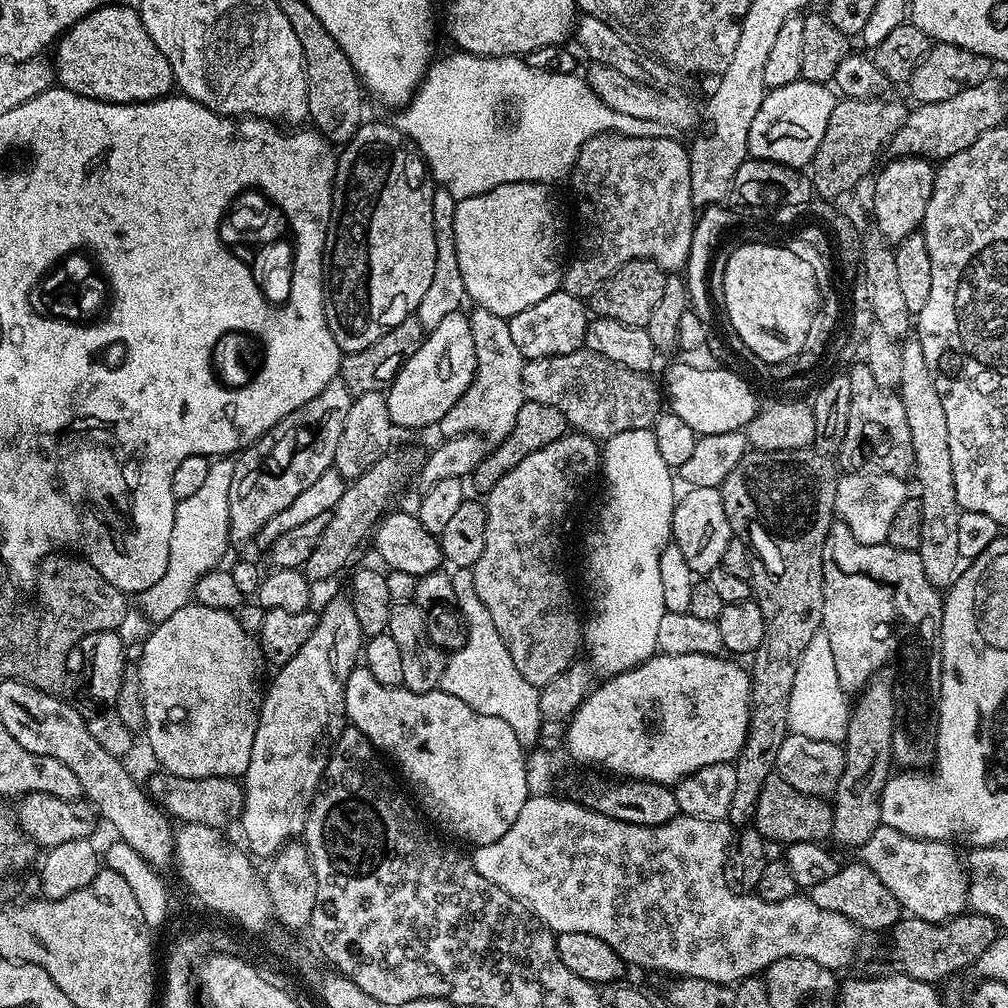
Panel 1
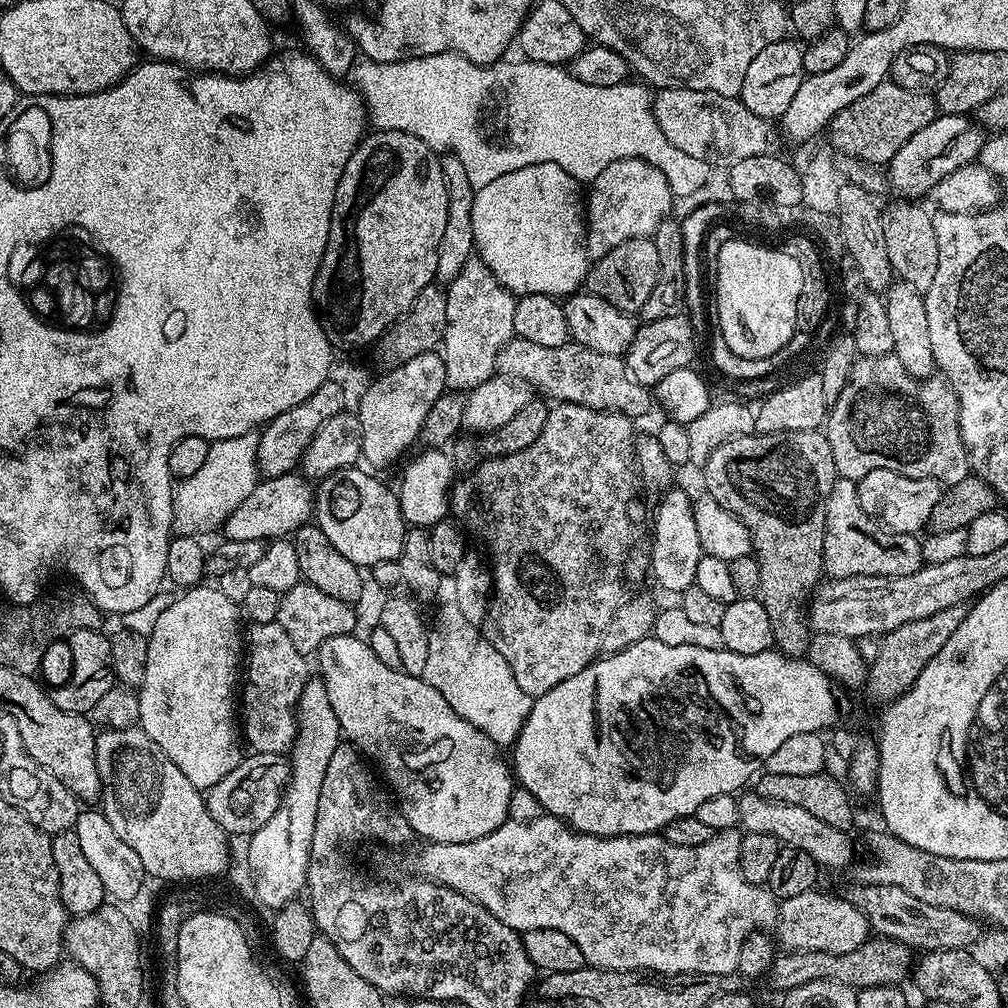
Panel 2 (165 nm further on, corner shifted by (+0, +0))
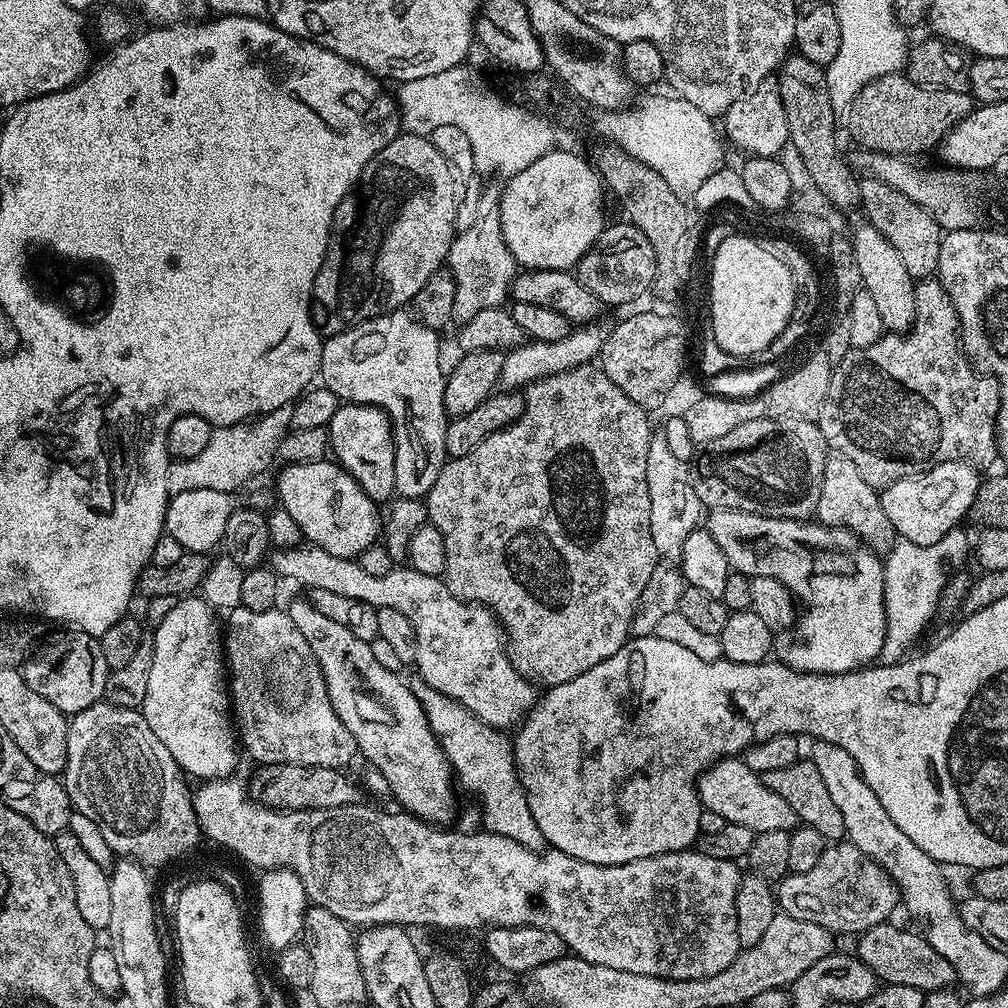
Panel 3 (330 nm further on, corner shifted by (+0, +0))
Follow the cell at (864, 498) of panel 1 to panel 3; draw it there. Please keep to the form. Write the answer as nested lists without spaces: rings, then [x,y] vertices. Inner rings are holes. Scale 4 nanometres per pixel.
[[[965,460],[942,462],[926,473],[926,478],[907,476],[883,485],[880,492],[880,505],[886,510],[886,518],[894,526],[897,537],[901,540],[918,542],[918,546],[930,546],[938,538],[946,538],[950,530],[961,527],[971,513],[972,503],[982,483],[973,465]]]

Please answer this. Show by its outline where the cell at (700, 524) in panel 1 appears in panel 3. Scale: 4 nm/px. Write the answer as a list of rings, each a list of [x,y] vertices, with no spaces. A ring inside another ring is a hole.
[[[714,508],[707,513],[706,527],[709,534],[713,535],[714,542],[718,542],[722,554],[726,554],[726,562],[733,572],[741,572],[749,578],[753,576],[765,576],[766,578],[778,578],[782,586],[786,586],[792,592],[797,601],[800,600],[808,609],[799,613],[798,619],[788,629],[779,633],[774,640],[774,656],[780,663],[790,666],[799,672],[810,674],[842,674],[843,672],[855,672],[856,669],[871,665],[879,657],[882,650],[882,642],[886,638],[886,606],[884,605],[884,562],[877,553],[873,552],[859,536],[854,535],[849,528],[831,528],[819,522],[805,522],[803,520],[783,520],[773,516],[763,516],[753,512],[742,512],[738,508]]]

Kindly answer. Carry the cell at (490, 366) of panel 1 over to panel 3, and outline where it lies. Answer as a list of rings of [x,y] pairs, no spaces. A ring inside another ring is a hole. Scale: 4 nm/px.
[[[485,187],[478,198],[478,214],[466,230],[457,232],[448,251],[446,266],[454,274],[453,321],[463,322],[474,318],[481,310],[501,307],[510,296],[512,279],[516,277],[518,265],[506,238],[502,238],[502,218],[500,217],[501,189]]]

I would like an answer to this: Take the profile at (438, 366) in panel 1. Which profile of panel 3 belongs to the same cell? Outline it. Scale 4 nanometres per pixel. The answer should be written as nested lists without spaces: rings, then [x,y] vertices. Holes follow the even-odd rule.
[[[341,403],[334,418],[330,418],[326,431],[330,452],[336,463],[342,465],[356,479],[358,486],[366,490],[371,500],[391,501],[396,487],[394,482],[396,443],[392,437],[392,422],[388,418],[388,413],[375,404]]]

